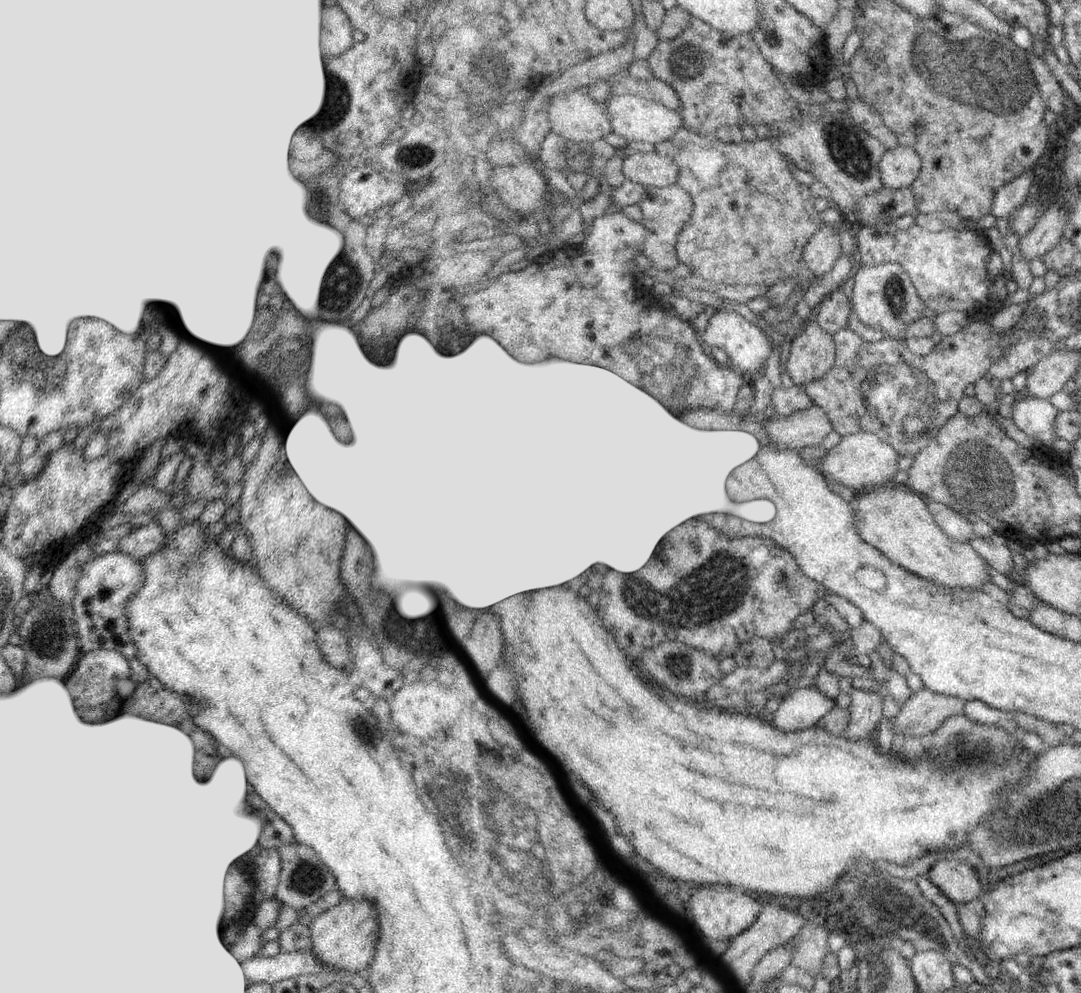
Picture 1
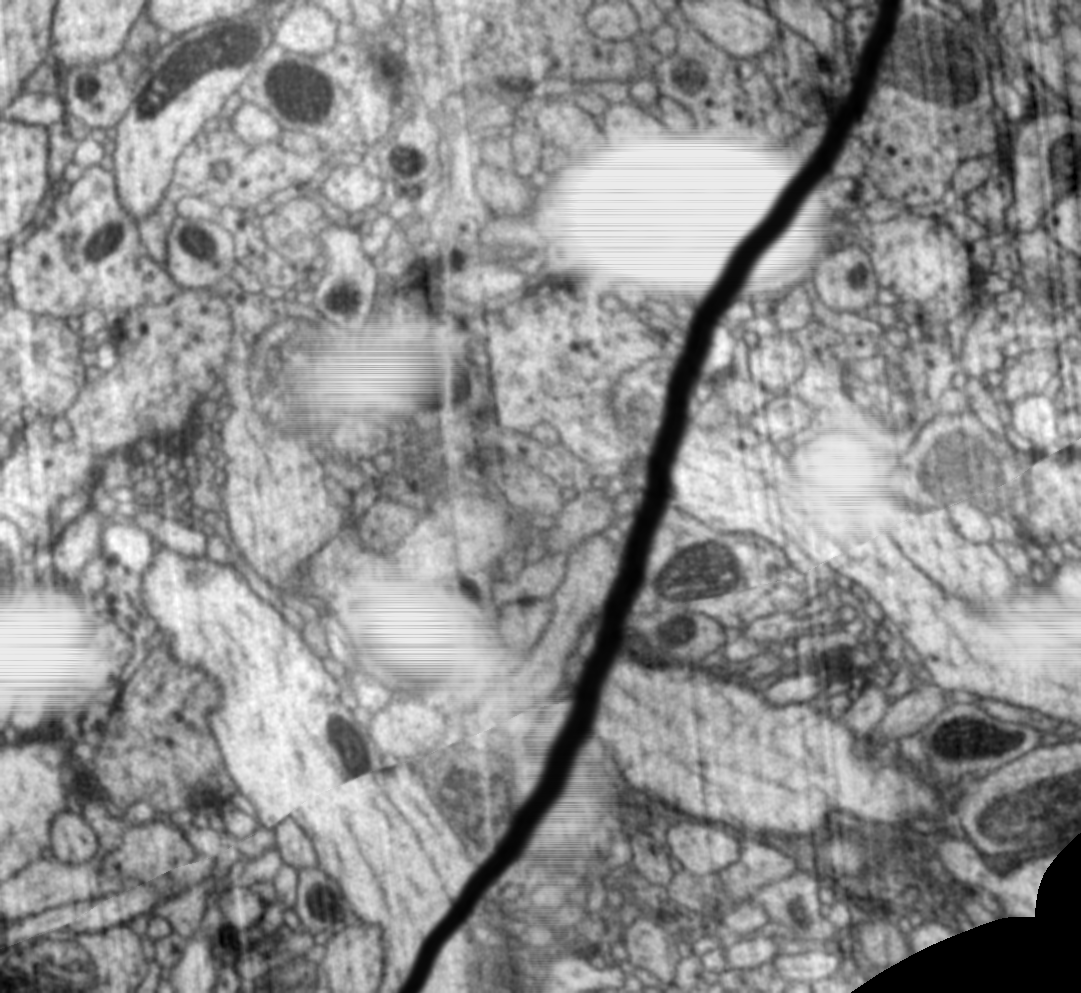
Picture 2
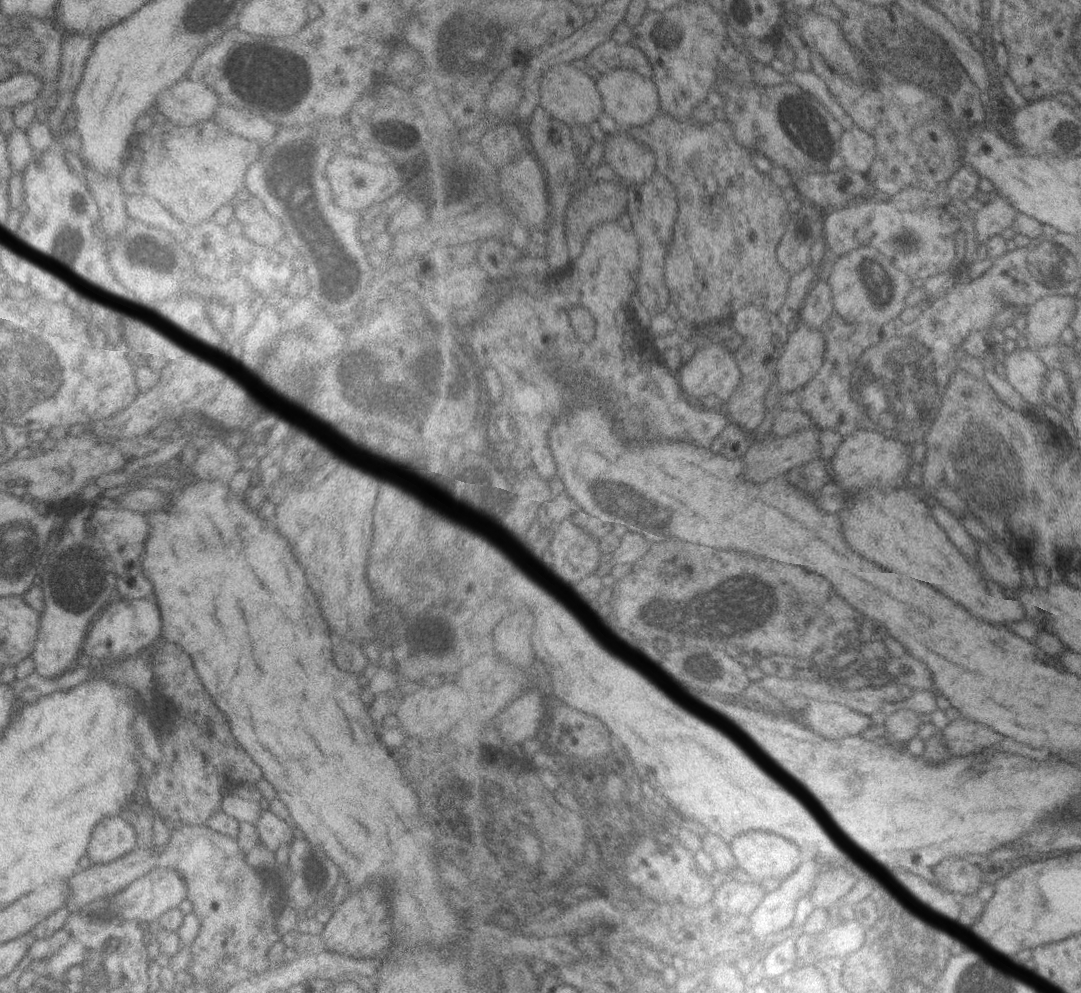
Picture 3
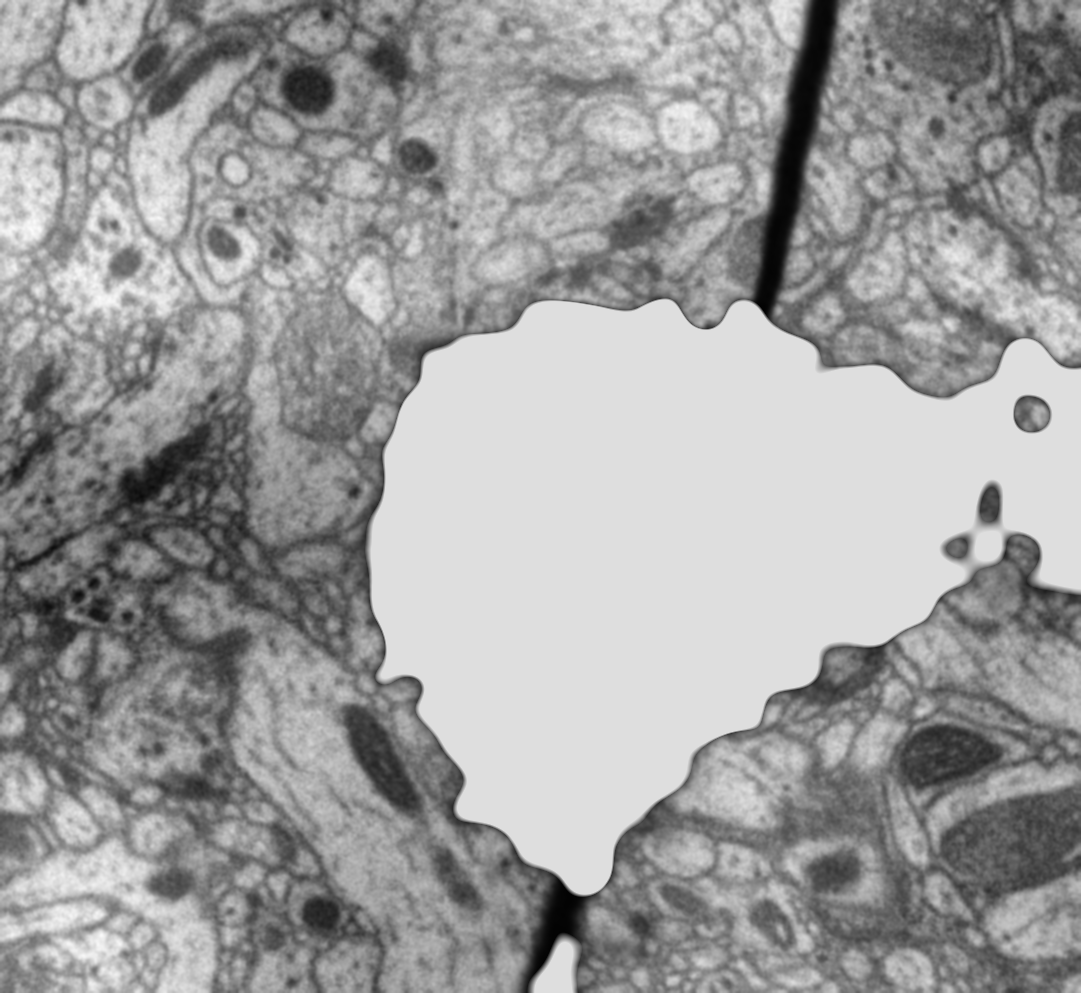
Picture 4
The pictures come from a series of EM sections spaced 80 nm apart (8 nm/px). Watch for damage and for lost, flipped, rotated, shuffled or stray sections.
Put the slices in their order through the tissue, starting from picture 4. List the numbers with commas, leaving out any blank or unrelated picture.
4, 2, 1, 3

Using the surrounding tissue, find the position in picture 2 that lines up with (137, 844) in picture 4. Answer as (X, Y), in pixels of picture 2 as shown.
(130, 852)

